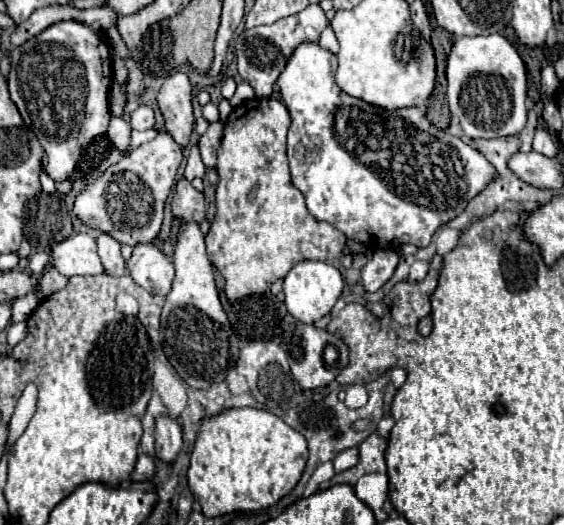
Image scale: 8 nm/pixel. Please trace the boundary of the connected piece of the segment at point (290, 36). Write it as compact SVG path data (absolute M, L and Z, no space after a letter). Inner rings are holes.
M310 4L302 12L288 16L288 18L282 18L282 20L274 22L272 26L258 26L258 28L244 30L244 34L238 34L236 42L234 42L236 60L238 60L238 74L242 76L242 80L246 80L254 88L258 98L268 98L272 94L274 82L278 80L280 72L284 70L286 60L290 58L296 44L306 42L306 40L318 42L326 24L328 24L328 20L324 16L324 10L318 4Z

